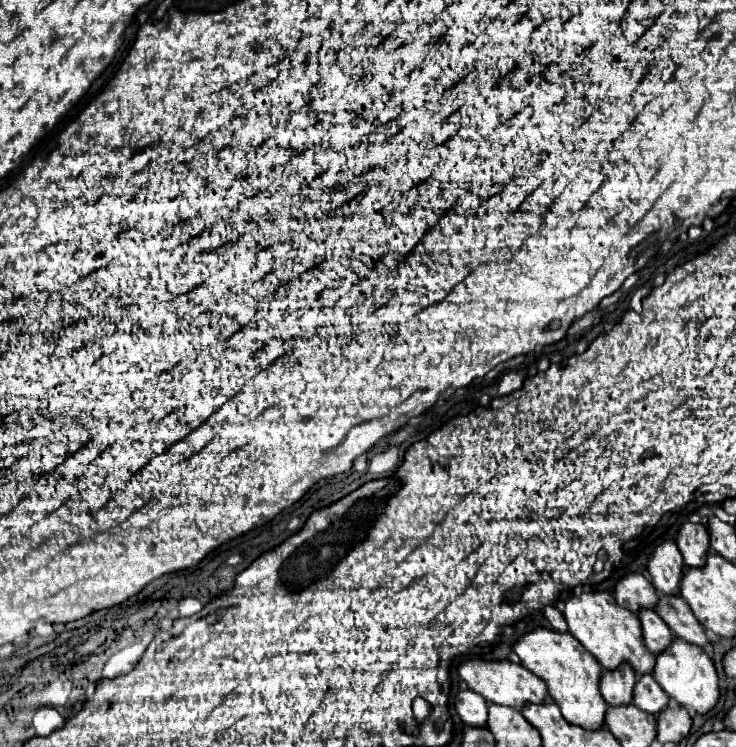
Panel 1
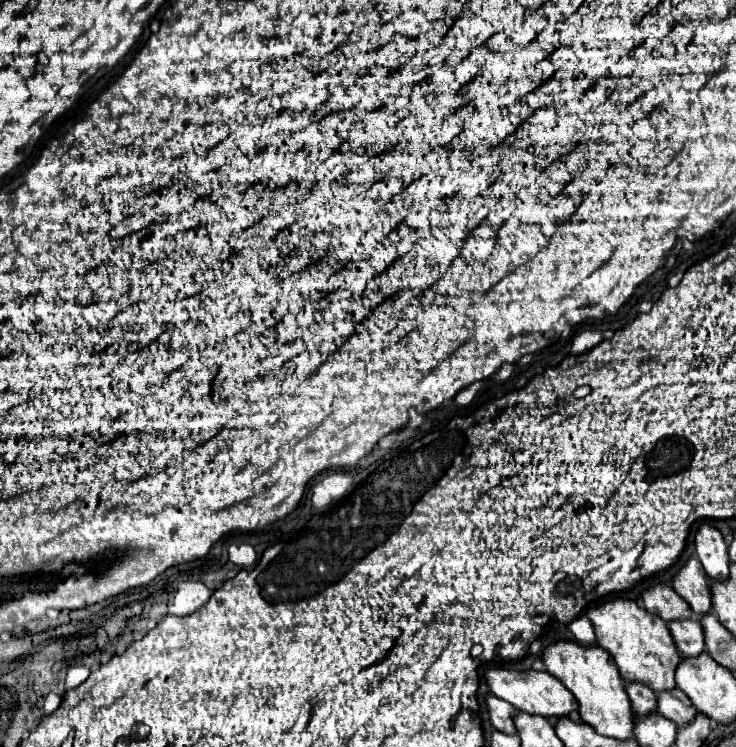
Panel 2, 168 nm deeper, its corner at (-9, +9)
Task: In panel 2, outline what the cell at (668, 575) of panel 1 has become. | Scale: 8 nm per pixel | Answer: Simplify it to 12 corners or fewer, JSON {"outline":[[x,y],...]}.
{"outline":[[697,559],[673,575],[695,615],[711,611],[709,577]]}

